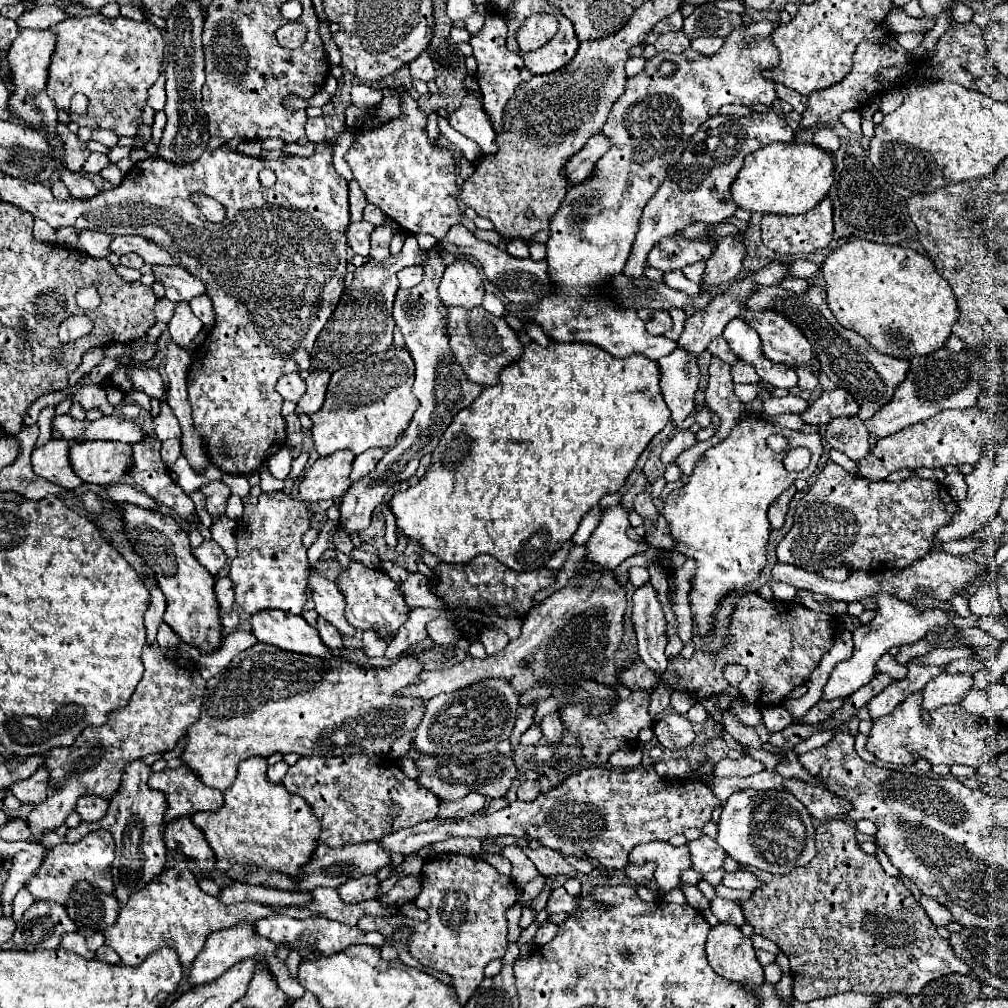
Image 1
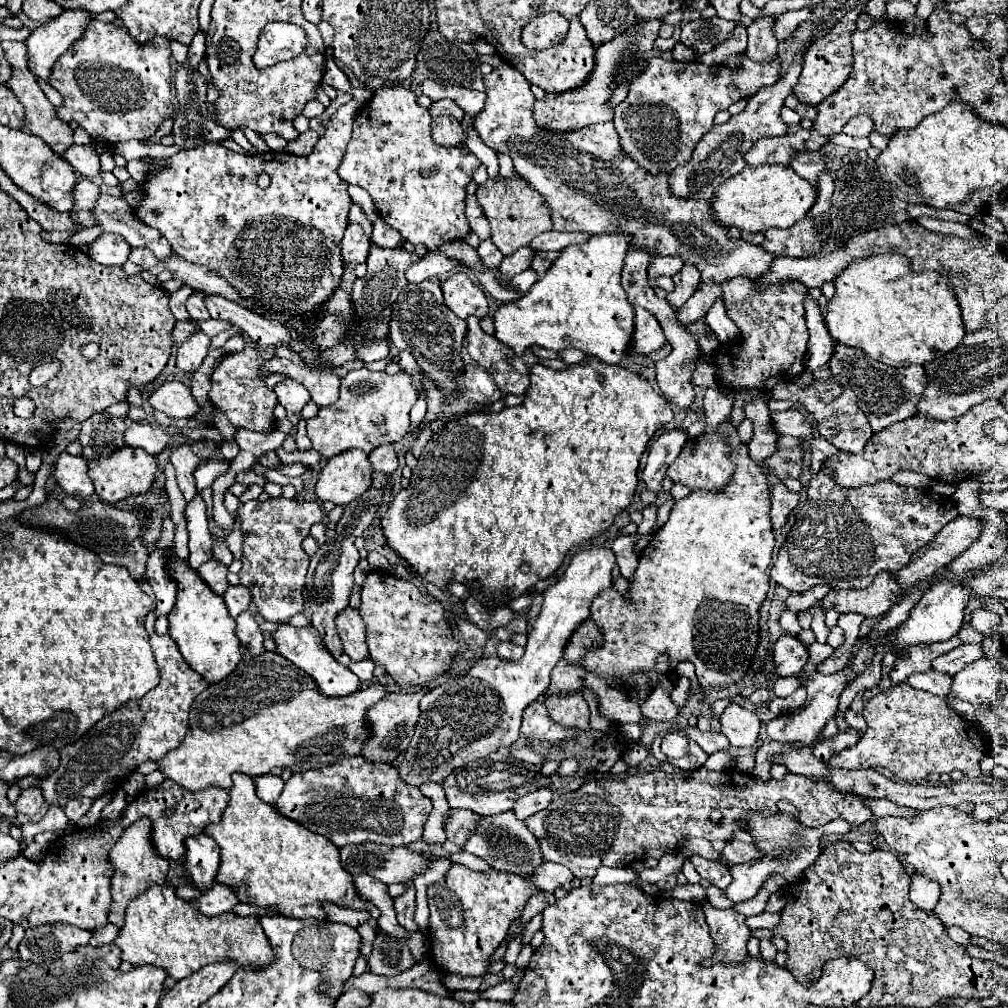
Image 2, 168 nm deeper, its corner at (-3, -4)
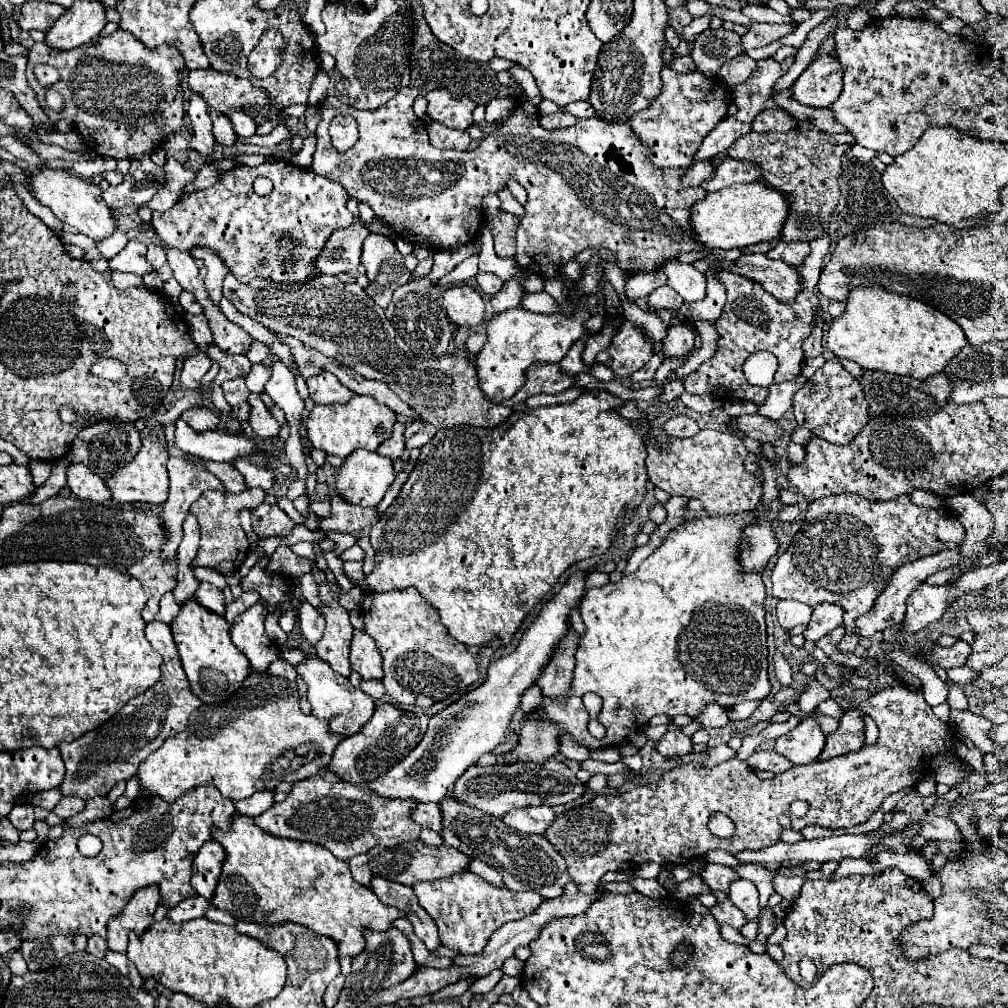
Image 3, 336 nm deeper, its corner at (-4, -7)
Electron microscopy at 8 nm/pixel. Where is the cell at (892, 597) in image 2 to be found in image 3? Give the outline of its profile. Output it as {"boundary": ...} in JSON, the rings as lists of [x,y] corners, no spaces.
{"boundary":[[[824,602],[815,606],[809,628],[803,632],[803,636],[807,640],[817,642],[819,638],[823,638],[825,634],[829,634],[831,630],[835,630],[843,624],[843,612],[845,610],[839,604],[831,604],[831,602]]]}

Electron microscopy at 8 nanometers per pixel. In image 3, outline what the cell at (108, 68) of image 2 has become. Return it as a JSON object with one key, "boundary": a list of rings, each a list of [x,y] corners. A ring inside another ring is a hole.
{"boundary":[[[115,30],[109,36],[99,36],[87,46],[51,52],[47,44],[35,42],[29,50],[27,80],[35,90],[39,106],[55,124],[61,118],[73,122],[77,132],[89,150],[107,158],[133,158],[137,154],[149,154],[159,148],[165,138],[183,122],[183,90],[179,82],[179,70],[185,68],[183,56],[171,44],[159,48],[143,48],[131,32]],[[37,64],[51,64],[59,70],[59,80],[51,86],[63,100],[63,112],[53,112],[45,104],[45,88],[35,76]]]}

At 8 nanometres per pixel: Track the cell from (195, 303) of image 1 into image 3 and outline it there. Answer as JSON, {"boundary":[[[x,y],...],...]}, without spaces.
{"boundary":[[[187,290],[181,292],[179,304],[181,304],[183,310],[189,312],[189,314],[203,314],[203,306],[201,306],[201,304],[197,302],[197,298],[195,298],[191,292],[187,292]]]}

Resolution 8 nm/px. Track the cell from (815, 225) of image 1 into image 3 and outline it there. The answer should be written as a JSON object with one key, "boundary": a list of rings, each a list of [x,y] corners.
{"boundary":[[[777,240],[777,242],[773,242],[773,248],[767,252],[767,256],[773,258],[773,260],[783,260],[783,262],[787,262],[791,266],[797,266],[797,264],[803,262],[803,258],[809,252],[811,250],[809,250],[807,242],[801,242],[801,240],[797,240],[797,242]]]}

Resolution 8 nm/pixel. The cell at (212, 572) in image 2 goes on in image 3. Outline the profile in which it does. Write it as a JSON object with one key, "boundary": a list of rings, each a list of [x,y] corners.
{"boundary":[[[201,582],[199,590],[195,592],[195,600],[199,604],[203,604],[205,608],[209,608],[211,612],[215,612],[215,614],[223,614],[225,612],[225,594],[223,594],[221,588],[217,588],[213,584]]]}

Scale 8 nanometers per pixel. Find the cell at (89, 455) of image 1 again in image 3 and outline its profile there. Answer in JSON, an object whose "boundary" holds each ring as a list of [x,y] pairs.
{"boundary":[[[147,436],[143,440],[141,450],[137,456],[111,474],[107,480],[107,486],[111,490],[111,500],[115,504],[121,502],[151,502],[151,504],[163,504],[169,494],[169,476],[167,476],[167,448],[161,444],[157,436]]]}

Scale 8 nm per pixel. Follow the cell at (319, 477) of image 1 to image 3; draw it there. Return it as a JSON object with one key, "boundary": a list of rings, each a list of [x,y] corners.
{"boundary":[[[359,450],[347,456],[335,476],[335,492],[355,506],[377,506],[395,480],[391,460]]]}

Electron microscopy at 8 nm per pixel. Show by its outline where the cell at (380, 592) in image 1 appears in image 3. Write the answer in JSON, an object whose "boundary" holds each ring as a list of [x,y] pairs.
{"boundary":[[[417,588],[367,592],[361,610],[365,632],[373,636],[383,658],[383,684],[387,694],[401,706],[429,708],[449,694],[473,684],[479,674],[475,656],[443,628],[439,612],[415,590]]]}

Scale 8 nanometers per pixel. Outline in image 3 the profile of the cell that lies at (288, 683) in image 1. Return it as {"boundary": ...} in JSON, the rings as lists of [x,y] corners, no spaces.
{"boundary":[[[277,660],[265,672],[251,670],[241,688],[231,698],[217,704],[201,704],[189,716],[189,724],[183,734],[167,738],[165,744],[139,766],[137,774],[141,778],[141,790],[173,802],[195,786],[213,784],[225,798],[241,800],[257,790],[273,790],[279,780],[293,784],[319,774],[331,762],[333,750],[343,740],[343,736],[329,732],[327,720],[305,714],[299,702],[297,674],[291,664]]]}

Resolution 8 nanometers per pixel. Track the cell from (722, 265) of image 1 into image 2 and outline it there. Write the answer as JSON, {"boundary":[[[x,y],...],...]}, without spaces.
{"boundary":[[[702,283],[702,287],[678,309],[678,313],[676,313],[678,321],[682,321],[682,325],[686,325],[686,327],[694,325],[696,321],[704,319],[704,315],[712,307],[712,303],[716,299],[720,299],[720,297],[722,297],[720,285],[706,285],[706,283]]]}

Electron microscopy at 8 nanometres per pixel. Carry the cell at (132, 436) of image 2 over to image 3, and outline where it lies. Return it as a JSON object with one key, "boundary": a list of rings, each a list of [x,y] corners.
{"boundary":[[[177,420],[175,446],[183,452],[217,462],[233,462],[235,458],[257,450],[257,444],[245,436],[229,434],[225,430],[197,432],[185,420]]]}

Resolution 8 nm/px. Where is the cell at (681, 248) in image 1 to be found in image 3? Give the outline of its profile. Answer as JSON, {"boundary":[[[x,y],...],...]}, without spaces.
{"boundary":[[[661,270],[655,272],[637,272],[631,274],[627,278],[627,286],[625,286],[625,294],[629,300],[639,300],[643,296],[649,296],[655,288],[665,286],[667,284],[667,276]]]}

